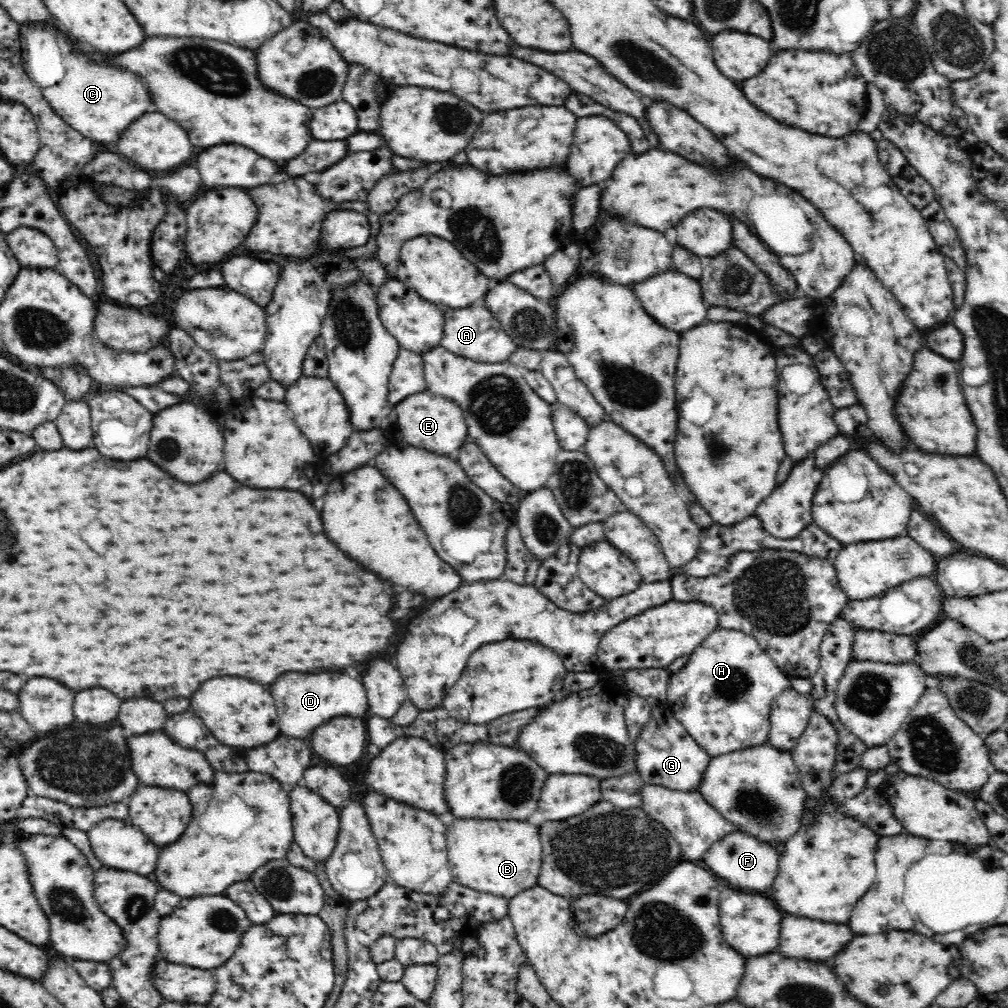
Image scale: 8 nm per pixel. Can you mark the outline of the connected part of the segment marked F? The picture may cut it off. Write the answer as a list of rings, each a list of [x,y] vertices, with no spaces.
[[[738,830],[730,832],[721,840],[718,840],[708,853],[702,855],[702,862],[708,866],[714,874],[724,878],[728,884],[744,890],[766,890],[773,884],[779,871],[779,856],[781,851],[770,844],[757,840],[756,837]]]

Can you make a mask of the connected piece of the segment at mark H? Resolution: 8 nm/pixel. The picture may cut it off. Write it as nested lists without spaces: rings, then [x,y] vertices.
[[[718,627],[694,649],[681,669],[671,673],[667,686],[667,701],[674,704],[674,716],[691,737],[711,757],[717,757],[746,750],[750,746],[768,744],[771,727],[769,714],[774,697],[790,687],[791,678],[778,668],[773,658],[766,654],[752,635]]]

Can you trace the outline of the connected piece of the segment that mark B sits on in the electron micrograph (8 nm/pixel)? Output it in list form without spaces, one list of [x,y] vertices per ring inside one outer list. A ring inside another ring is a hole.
[[[454,820],[452,826],[448,826],[448,840],[447,840],[447,854],[449,860],[449,867],[452,871],[453,878],[456,882],[466,885],[472,890],[486,894],[494,894],[494,896],[501,896],[502,898],[511,899],[516,896],[519,892],[529,889],[537,884],[537,880],[540,874],[542,864],[542,842],[540,842],[540,836],[538,836],[538,828],[530,826],[528,822],[516,822],[516,820]]]

